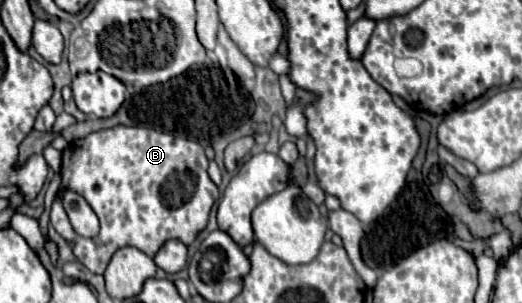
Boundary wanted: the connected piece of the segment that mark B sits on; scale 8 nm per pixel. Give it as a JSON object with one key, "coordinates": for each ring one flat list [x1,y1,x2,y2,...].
{"coordinates":[[116,126,113,130,93,132,87,138,73,140,63,150,61,186,87,200,87,204,101,220,101,232,95,240,77,236,63,210,63,204,57,200,50,209,50,223,67,242,73,242,73,254,77,256,77,260,95,274,103,274,111,256,125,246,135,246,147,256,155,256,161,244,171,238,181,240,189,246,197,238,197,234,207,226,209,212,215,200,219,198,219,190,207,174,207,164,209,162,201,144,191,142,187,138,177,138,173,134,157,132,153,128]]}

